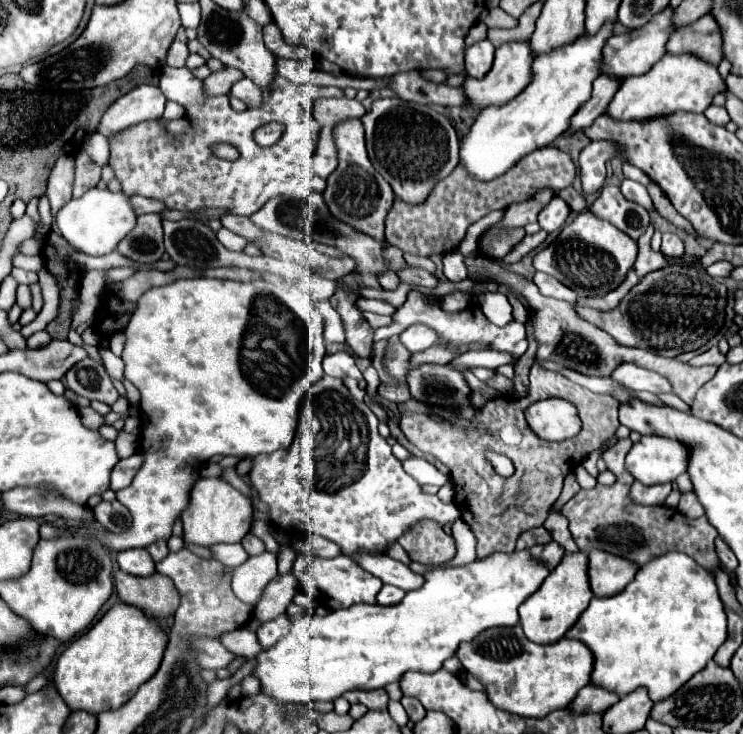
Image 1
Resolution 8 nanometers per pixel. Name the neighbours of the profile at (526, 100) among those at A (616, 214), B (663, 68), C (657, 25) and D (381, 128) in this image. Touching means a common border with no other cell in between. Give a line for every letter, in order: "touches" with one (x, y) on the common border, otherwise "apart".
A: apart
B: apart
C: touches (602, 54)
D: touches (459, 151)

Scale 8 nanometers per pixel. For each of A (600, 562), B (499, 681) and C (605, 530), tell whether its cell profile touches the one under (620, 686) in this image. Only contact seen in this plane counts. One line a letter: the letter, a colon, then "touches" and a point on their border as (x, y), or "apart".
A: touches (619, 591)
B: touches (590, 651)
C: touches (684, 553)

